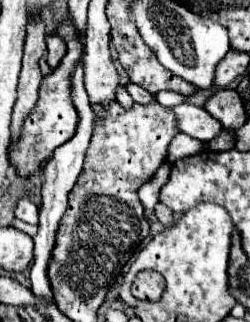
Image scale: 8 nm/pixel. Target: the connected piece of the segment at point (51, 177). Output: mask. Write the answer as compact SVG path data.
M82 57L76 63L76 69L72 73L72 83L70 83L70 93L72 93L72 103L78 111L78 127L76 127L76 135L66 141L64 145L60 145L58 149L54 149L52 159L46 163L44 167L44 185L42 185L42 207L40 207L40 229L34 235L34 265L30 269L30 281L32 281L32 289L34 293L52 299L52 289L50 289L50 281L46 277L46 263L50 261L50 251L54 247L54 237L56 237L56 229L58 223L64 215L64 211L68 209L68 193L74 187L80 171L82 171L82 163L84 163L84 155L92 137L92 127L94 127L94 113L90 107L90 99L88 93L84 89L84 65L82 65Z

